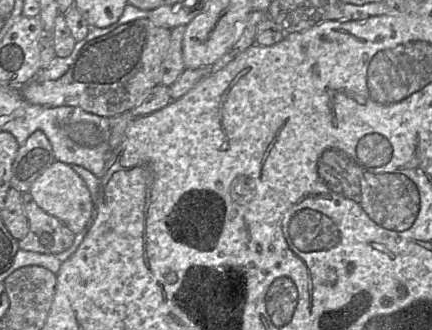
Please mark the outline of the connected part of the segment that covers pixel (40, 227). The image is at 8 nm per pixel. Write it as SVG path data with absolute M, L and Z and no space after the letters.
M29 192L22 193L29 231L18 241L20 249L42 254L59 254L74 242L75 234L55 216L40 208Z

